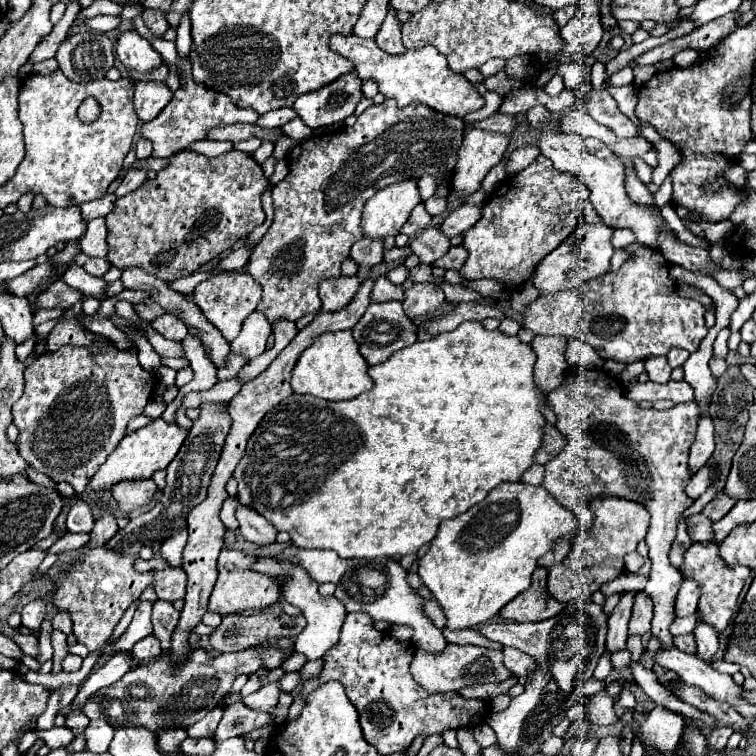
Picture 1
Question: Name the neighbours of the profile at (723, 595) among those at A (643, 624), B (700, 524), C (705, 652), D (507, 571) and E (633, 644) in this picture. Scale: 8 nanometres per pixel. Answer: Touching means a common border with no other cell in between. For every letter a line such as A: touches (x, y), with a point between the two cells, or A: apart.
A: apart
B: touches (703, 542)
C: touches (709, 624)
D: apart
E: apart

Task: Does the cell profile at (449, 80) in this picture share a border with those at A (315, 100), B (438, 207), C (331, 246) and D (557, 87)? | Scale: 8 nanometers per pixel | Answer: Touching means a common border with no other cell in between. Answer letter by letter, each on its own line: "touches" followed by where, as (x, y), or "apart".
A: touches (357, 74)
B: apart
C: touches (424, 104)
D: apart

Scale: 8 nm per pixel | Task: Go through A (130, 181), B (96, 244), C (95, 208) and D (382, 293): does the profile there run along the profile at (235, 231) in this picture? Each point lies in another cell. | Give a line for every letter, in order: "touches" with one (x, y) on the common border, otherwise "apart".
A: touches (134, 188)
B: touches (107, 236)
C: touches (113, 209)
D: apart

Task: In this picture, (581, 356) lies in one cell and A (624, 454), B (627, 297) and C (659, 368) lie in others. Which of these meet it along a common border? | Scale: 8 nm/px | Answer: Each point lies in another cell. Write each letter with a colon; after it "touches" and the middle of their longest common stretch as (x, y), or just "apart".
A: touches (591, 369)
B: touches (595, 350)
C: apart

